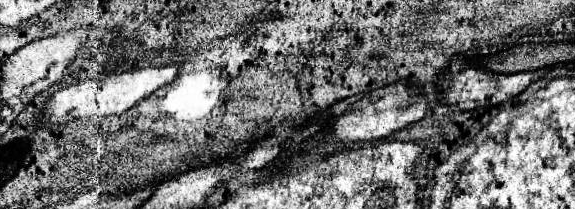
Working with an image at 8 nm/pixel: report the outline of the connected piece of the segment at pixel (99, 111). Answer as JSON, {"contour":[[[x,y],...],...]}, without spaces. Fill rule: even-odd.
{"contour":[[[170,63],[166,67],[164,65],[134,67],[124,73],[112,73],[106,79],[90,79],[76,85],[68,85],[68,87],[58,89],[50,97],[44,111],[52,123],[66,123],[68,119],[76,119],[76,117],[106,117],[106,115],[116,115],[116,113],[120,115],[128,111],[132,105],[136,105],[138,101],[152,95],[156,89],[172,83],[180,67],[182,67],[180,63]]]}

